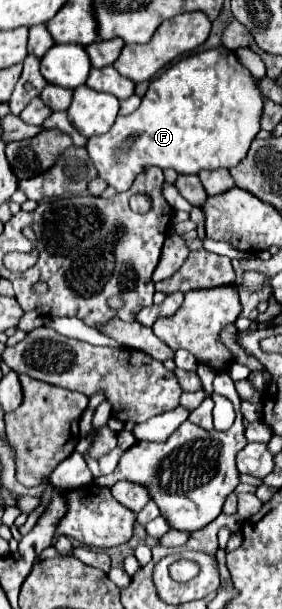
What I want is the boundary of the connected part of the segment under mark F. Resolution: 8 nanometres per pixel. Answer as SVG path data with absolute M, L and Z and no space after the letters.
M219 46L219 48L213 48L213 50L203 50L203 52L197 52L197 54L191 54L191 56L185 56L181 58L179 62L175 62L173 66L169 66L165 72L161 72L147 88L145 96L141 98L141 106L129 114L129 116L117 116L113 128L103 134L103 136L93 136L89 138L87 142L87 152L89 152L89 158L93 162L93 166L97 168L97 176L101 180L105 180L109 186L113 186L117 192L125 192L131 188L133 180L143 174L145 170L149 170L151 166L157 166L157 168L173 168L177 174L199 174L199 170L217 170L217 168L233 168L237 166L245 156L247 156L247 150L249 150L249 144L251 140L255 138L255 134L259 132L259 114L261 114L261 108L263 108L263 92L257 84L257 80L249 74L247 68L243 68L235 56L235 52Z

